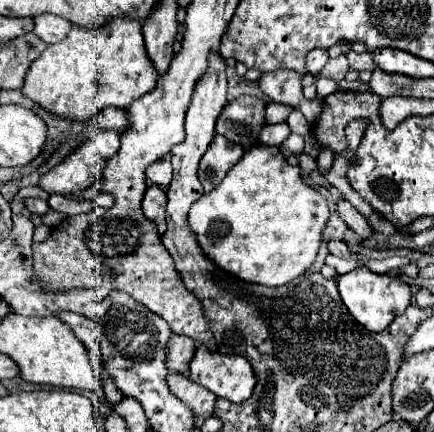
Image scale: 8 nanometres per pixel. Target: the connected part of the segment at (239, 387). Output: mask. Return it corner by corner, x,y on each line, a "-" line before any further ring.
205,345
197,347
189,379
233,403
249,399
255,387
253,367
241,355
211,353

